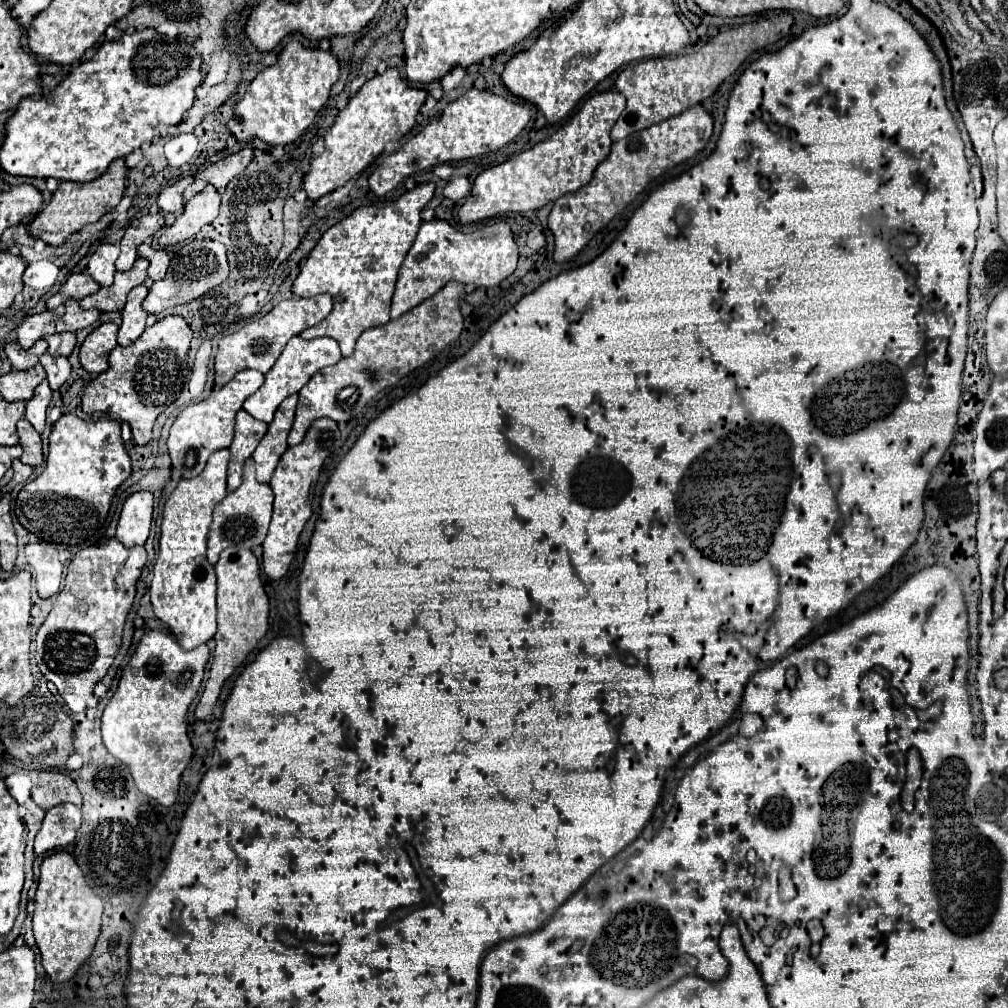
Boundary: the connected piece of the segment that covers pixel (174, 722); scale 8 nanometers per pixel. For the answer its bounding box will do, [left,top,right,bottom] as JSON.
[101,630,209,806]

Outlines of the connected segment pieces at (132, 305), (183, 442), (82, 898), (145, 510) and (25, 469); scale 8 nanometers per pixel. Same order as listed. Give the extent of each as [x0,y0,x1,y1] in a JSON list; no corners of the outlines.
[[117,286,147,346],[169,370,265,478],[33,852,103,982],[117,492,153,548],[7,460,33,490]]

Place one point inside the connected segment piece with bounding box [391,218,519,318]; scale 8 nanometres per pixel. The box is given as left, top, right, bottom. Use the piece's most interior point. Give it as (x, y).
(485, 257)

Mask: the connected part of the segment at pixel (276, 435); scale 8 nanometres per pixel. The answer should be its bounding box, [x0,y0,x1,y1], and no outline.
[253,394,297,482]

